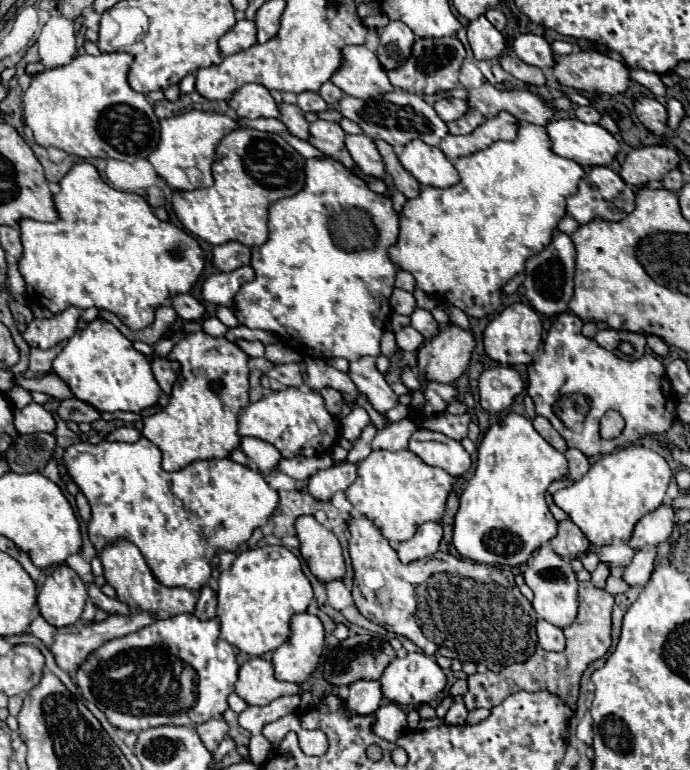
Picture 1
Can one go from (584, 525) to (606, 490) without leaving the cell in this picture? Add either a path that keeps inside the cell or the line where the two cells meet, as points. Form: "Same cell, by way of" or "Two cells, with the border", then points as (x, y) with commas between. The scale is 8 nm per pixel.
Same cell, by way of (596, 510)

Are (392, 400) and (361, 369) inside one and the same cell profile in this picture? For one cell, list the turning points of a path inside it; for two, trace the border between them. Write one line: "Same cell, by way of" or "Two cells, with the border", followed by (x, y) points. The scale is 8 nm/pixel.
Same cell, by way of (385, 387)

